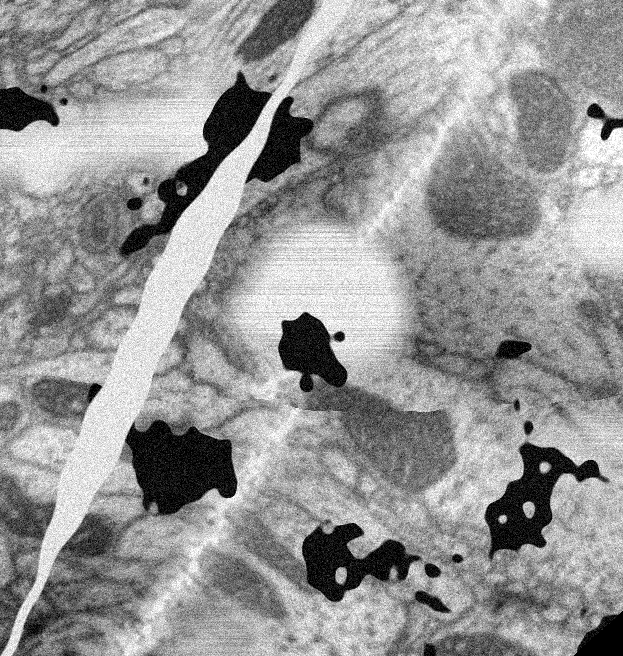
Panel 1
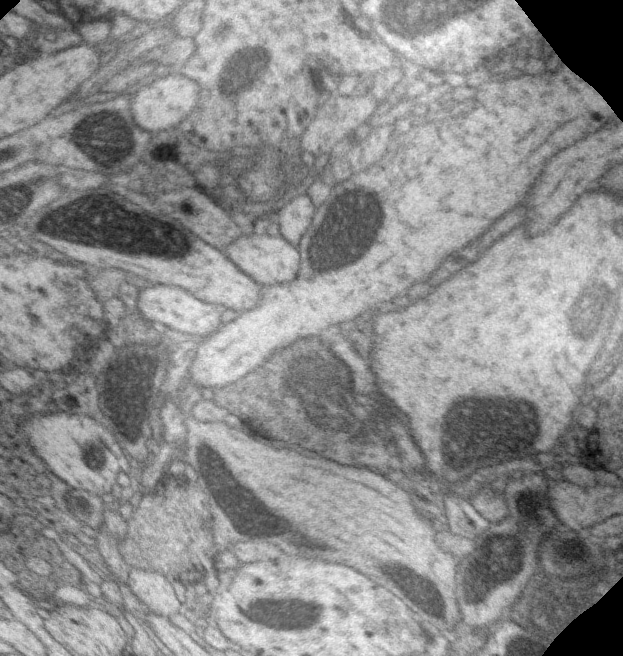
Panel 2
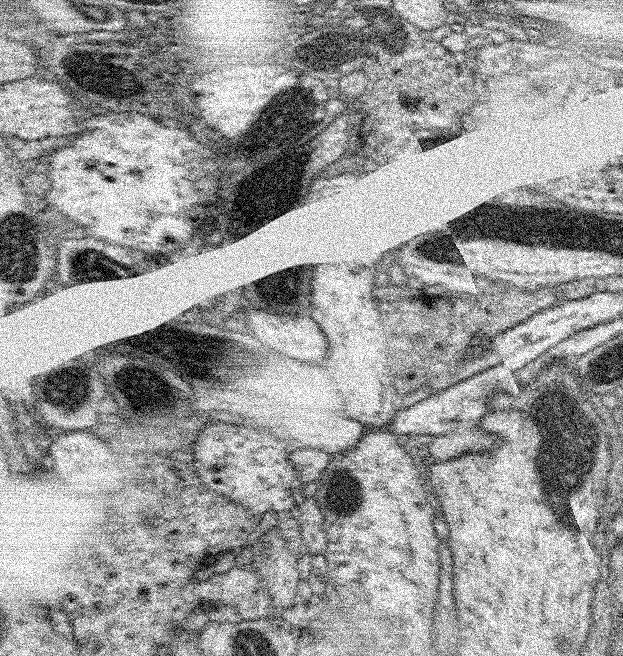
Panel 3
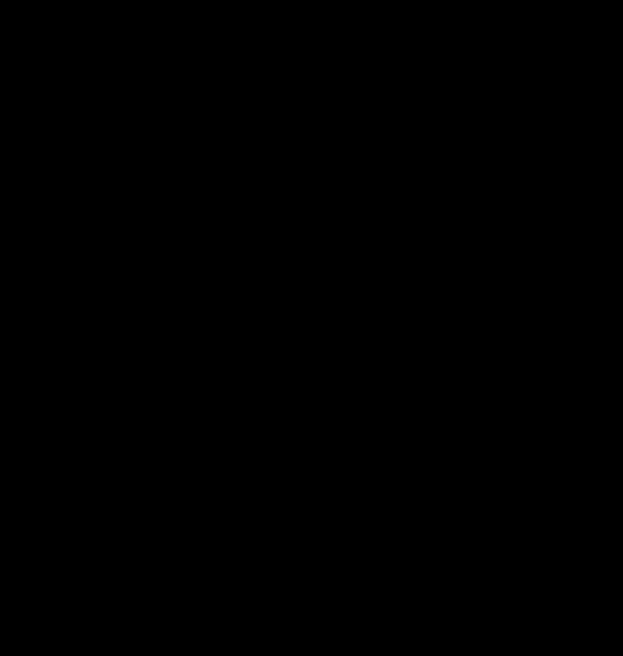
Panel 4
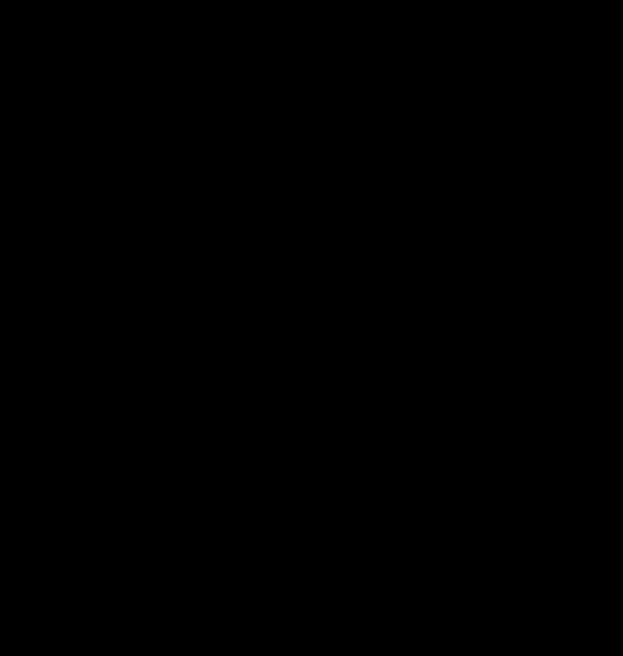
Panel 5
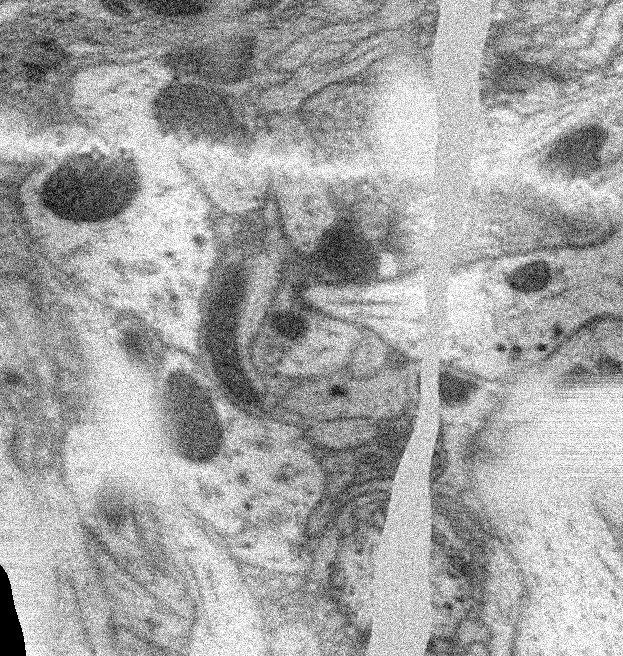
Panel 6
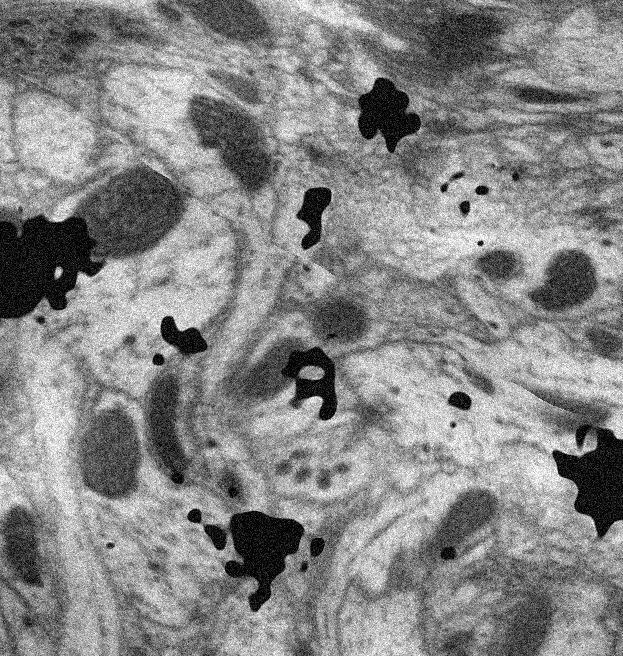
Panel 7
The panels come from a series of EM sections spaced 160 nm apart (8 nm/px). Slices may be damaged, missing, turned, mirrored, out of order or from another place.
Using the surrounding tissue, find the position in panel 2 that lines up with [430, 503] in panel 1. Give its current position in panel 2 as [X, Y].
[372, 160]

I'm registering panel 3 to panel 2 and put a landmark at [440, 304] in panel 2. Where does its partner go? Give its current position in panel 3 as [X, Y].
[459, 514]

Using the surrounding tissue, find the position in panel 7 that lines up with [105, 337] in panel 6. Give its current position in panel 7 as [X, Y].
[45, 379]

